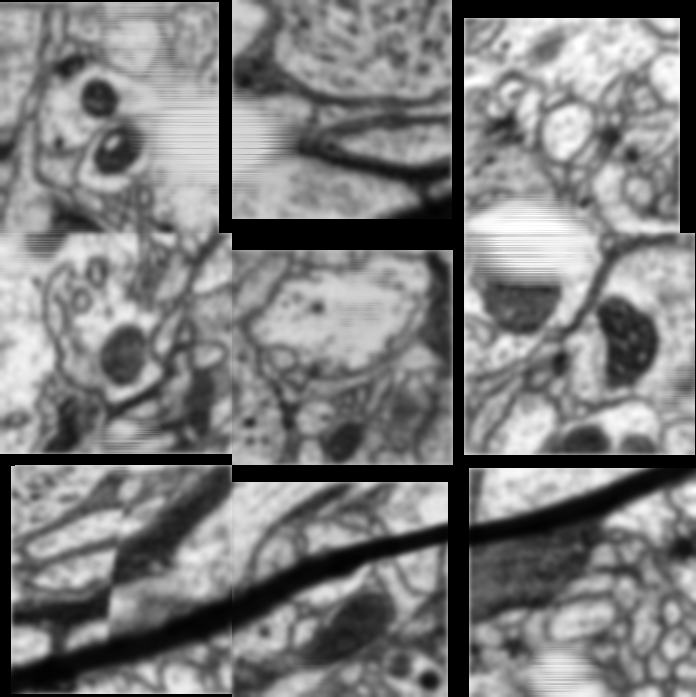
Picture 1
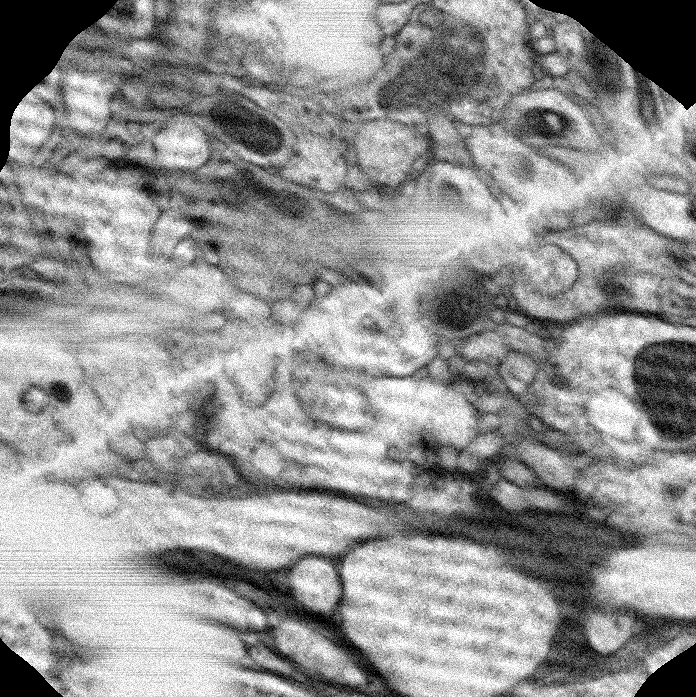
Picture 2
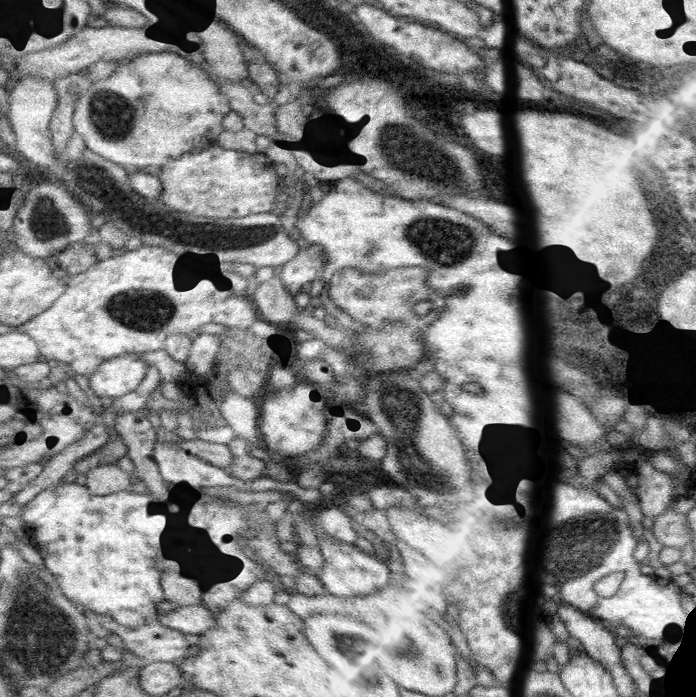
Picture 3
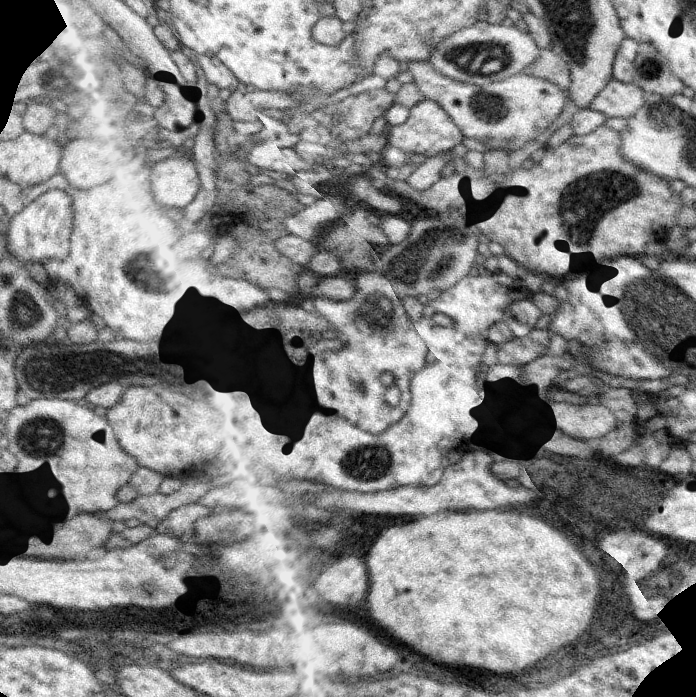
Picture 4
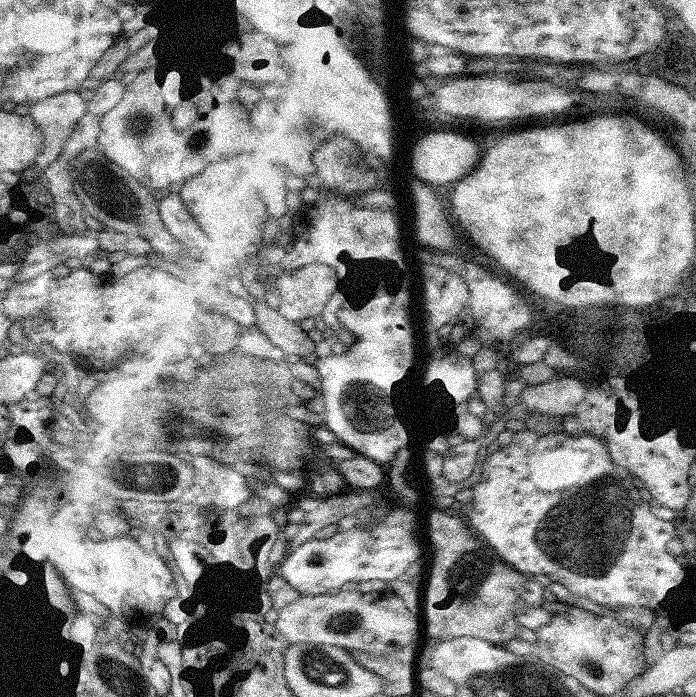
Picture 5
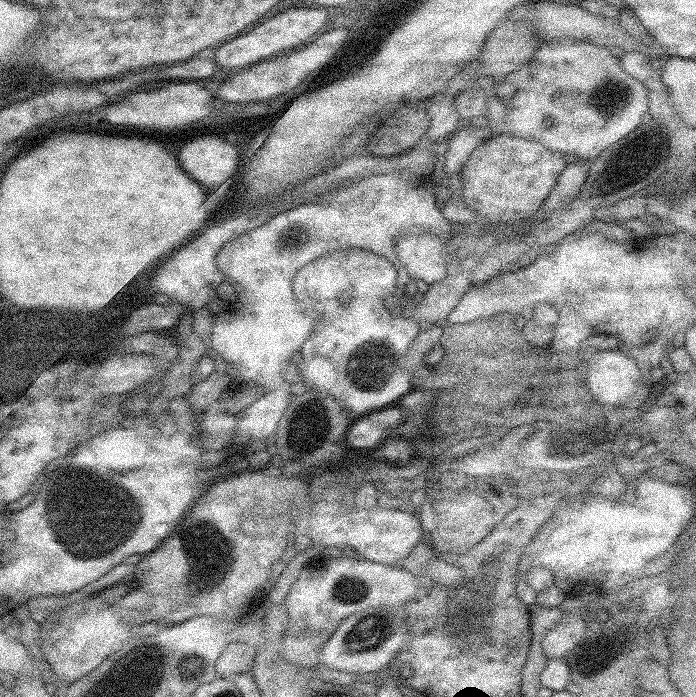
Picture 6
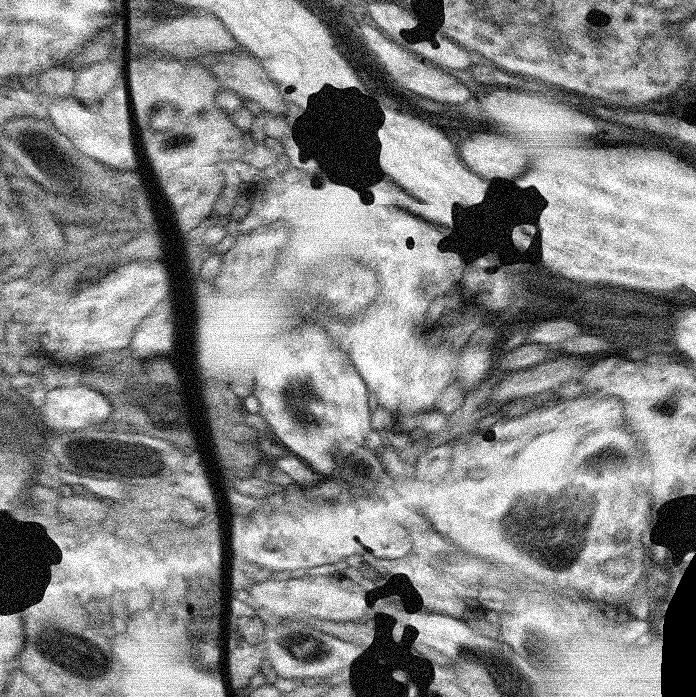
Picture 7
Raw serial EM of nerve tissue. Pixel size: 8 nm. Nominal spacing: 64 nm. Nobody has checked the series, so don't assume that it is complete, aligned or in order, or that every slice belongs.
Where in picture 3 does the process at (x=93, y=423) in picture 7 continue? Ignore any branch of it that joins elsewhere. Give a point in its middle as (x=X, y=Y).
(x=119, y=376)

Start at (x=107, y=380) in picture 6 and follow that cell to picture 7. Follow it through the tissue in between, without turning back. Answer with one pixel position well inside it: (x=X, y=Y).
(x=524, y=382)

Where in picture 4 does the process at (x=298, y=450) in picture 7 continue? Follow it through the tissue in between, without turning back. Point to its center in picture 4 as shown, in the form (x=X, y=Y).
(x=381, y=335)

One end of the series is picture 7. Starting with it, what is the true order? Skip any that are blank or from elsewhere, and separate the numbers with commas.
7, 2, 5, 6, 1, 4, 3

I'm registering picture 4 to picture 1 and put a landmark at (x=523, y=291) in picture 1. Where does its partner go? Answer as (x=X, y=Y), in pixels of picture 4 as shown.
(x=658, y=311)

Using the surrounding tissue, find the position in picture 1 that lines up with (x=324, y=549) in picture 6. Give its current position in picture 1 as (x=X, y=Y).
(x=76, y=51)

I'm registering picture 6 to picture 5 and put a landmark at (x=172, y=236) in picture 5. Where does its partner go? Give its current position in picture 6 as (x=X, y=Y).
(x=570, y=205)

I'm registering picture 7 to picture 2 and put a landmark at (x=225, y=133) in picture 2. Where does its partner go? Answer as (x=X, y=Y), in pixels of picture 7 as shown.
(x=100, y=440)

